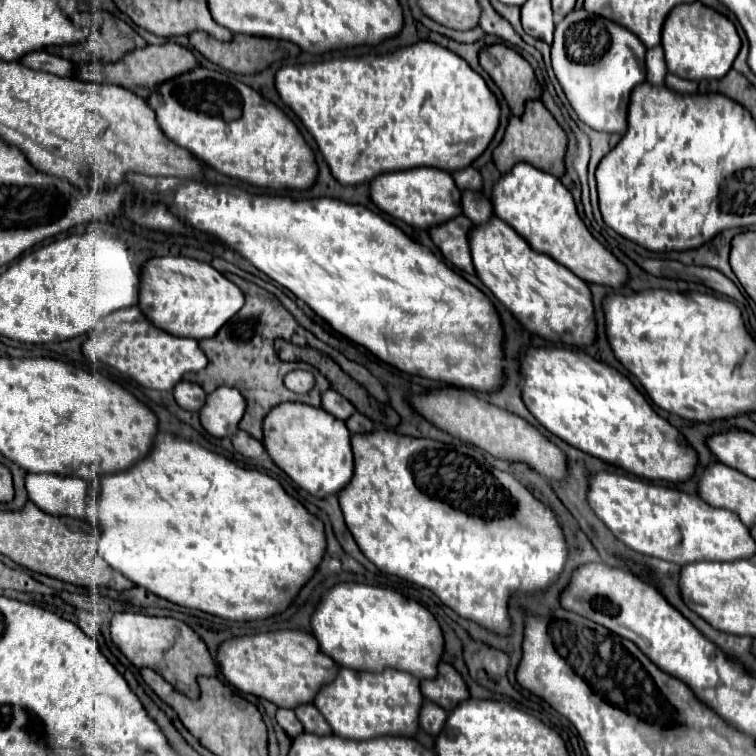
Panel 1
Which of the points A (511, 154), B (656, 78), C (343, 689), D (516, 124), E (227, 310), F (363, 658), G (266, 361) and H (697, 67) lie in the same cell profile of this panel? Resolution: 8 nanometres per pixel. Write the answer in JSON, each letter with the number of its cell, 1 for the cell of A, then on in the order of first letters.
{"A":1,"B":2,"C":3,"D":1,"E":4,"F":5,"G":6,"H":7}

